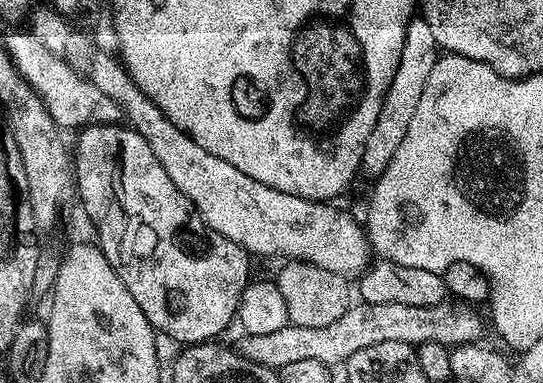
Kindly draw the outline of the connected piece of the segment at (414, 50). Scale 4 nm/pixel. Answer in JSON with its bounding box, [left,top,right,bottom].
[360,16,438,180]

